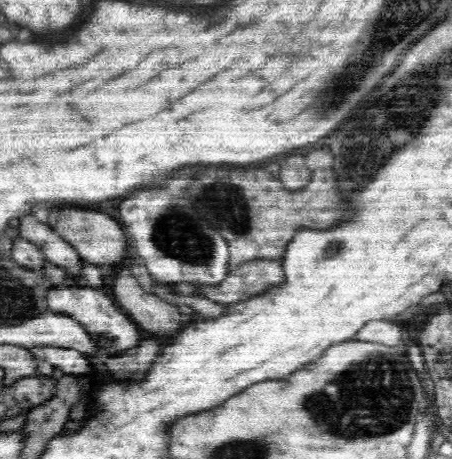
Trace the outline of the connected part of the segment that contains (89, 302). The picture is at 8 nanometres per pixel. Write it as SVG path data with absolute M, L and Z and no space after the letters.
M66 284L57 285L57 287L48 289L46 302L49 312L63 314L78 321L85 332L89 334L96 349L104 357L118 355L121 354L121 351L137 348L137 345L143 341L139 327L127 317L127 313L117 305L116 301L113 301L113 295L107 291L92 288L89 285L81 287Z

